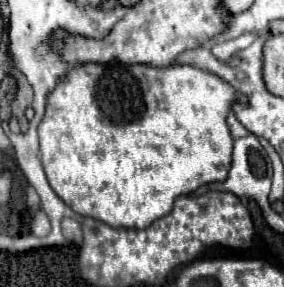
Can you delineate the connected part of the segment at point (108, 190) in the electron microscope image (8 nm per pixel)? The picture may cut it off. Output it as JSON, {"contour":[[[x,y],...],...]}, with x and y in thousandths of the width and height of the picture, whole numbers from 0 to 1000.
{"contour":[[[412,209],[384,223],[264,223],[229,265],[201,279],[194,307],[165,328],[158,404],[137,432],[144,564],[158,585],[165,627],[180,655],[194,662],[194,676],[208,676],[208,690],[222,690],[222,704],[236,704],[236,718],[285,753],[356,767],[391,794],[518,794],[574,746],[602,739],[616,690],[658,683],[715,641],[785,634],[785,620],[799,620],[799,578],[813,578],[813,495],[820,488],[806,474],[792,411],[827,348],[835,348],[835,328],[799,286],[673,223],[595,223],[574,237],[525,230],[525,223],[433,223]]]}

